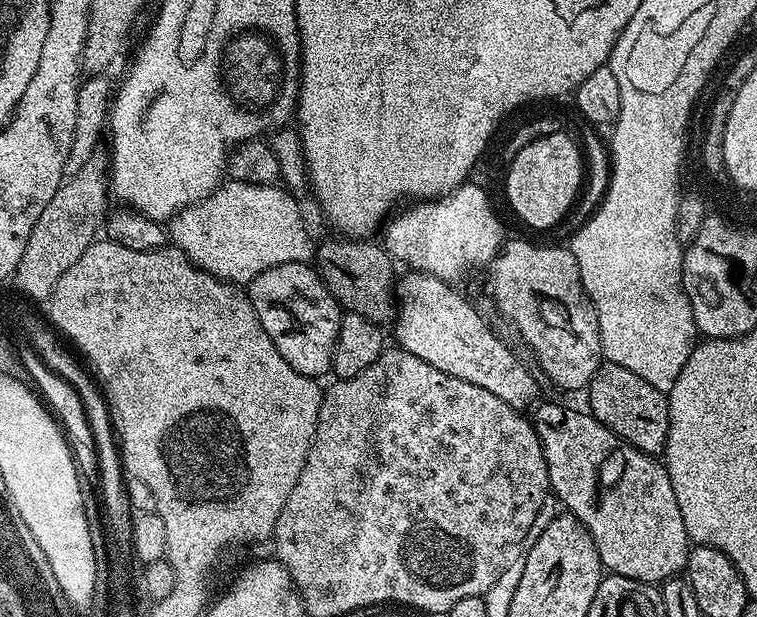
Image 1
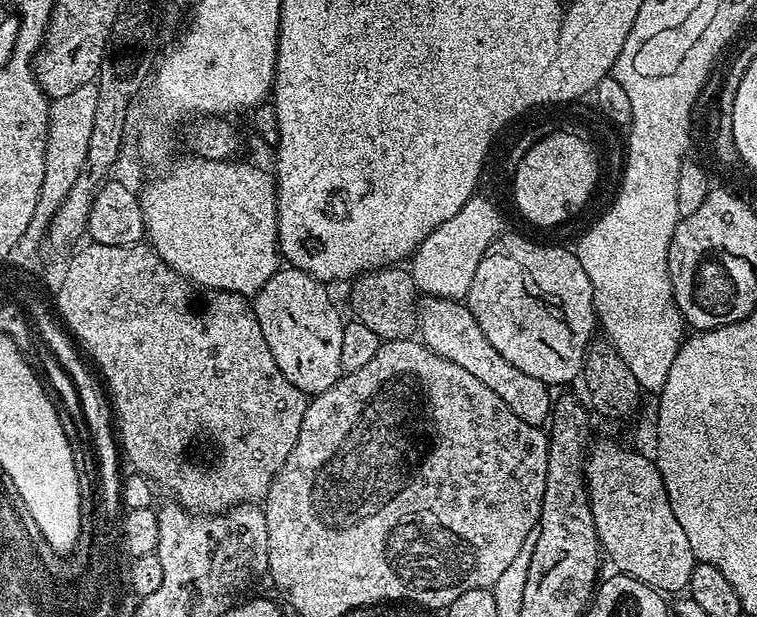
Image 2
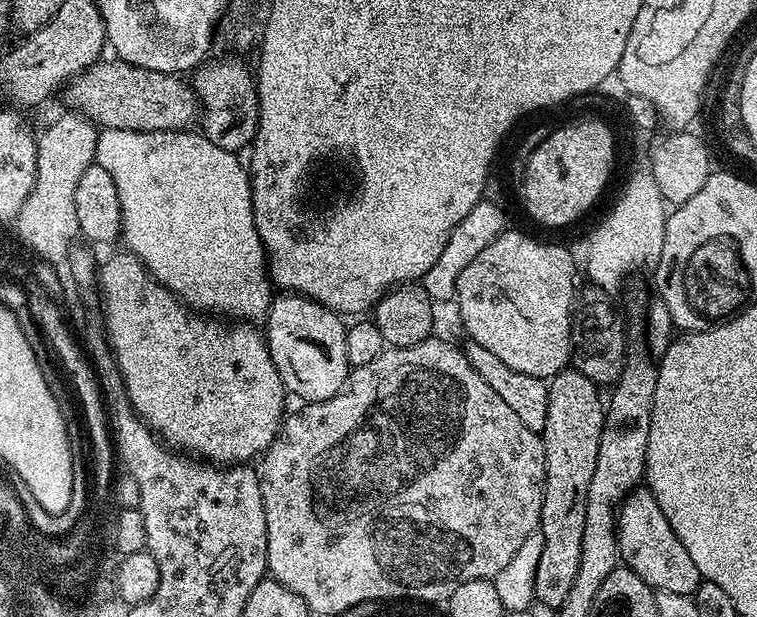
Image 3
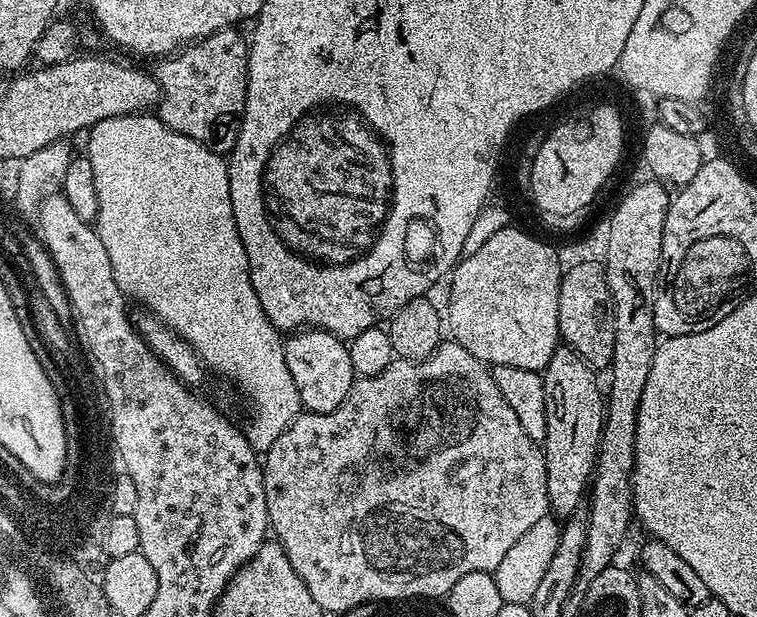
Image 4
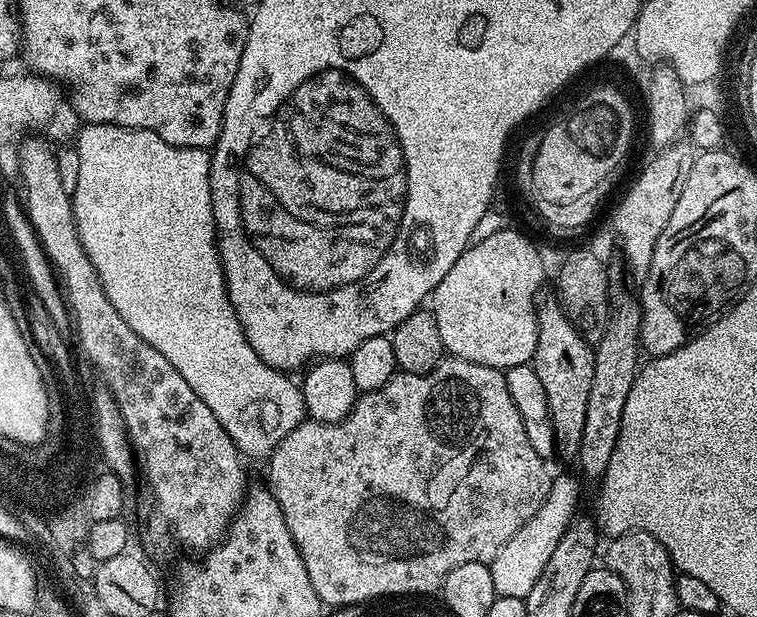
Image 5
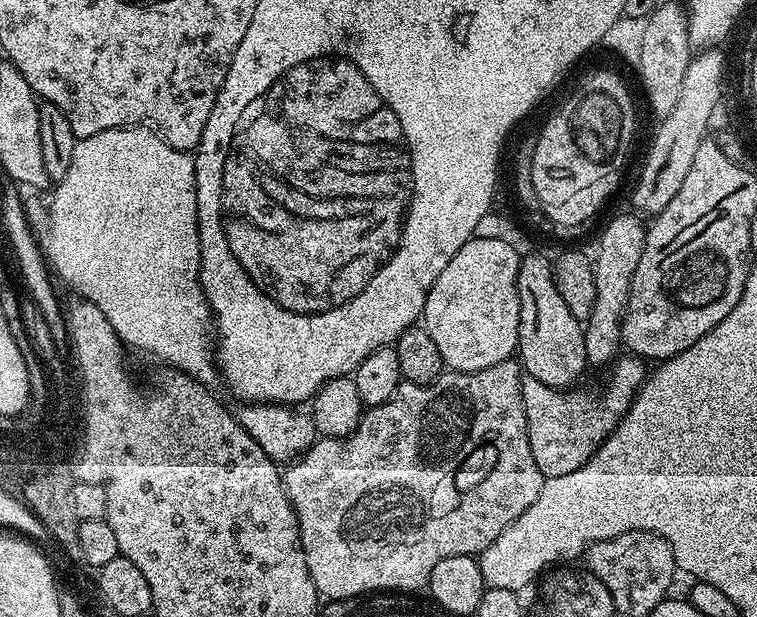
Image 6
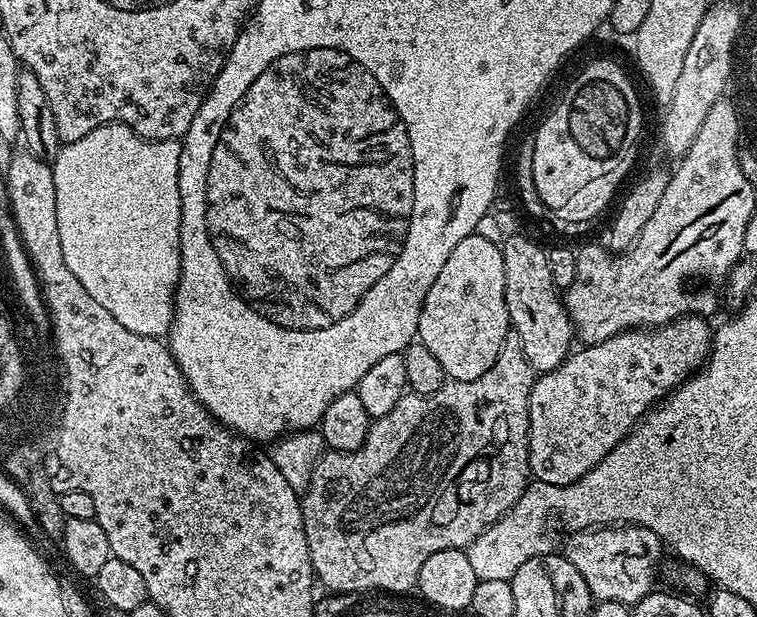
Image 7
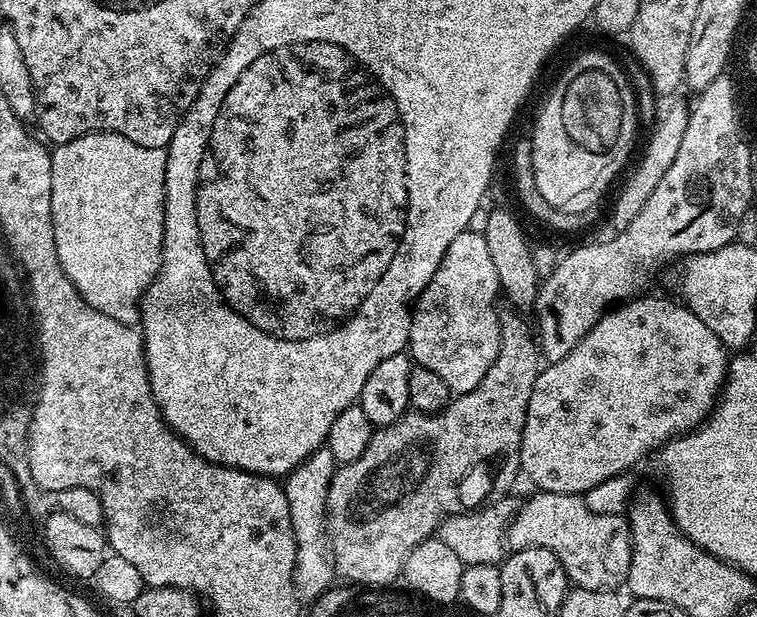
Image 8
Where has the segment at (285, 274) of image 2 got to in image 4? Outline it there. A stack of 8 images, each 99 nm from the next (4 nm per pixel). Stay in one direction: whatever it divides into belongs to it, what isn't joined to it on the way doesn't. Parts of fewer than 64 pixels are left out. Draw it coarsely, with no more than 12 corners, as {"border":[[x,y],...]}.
{"border":[[321,328],[284,340],[307,411],[342,406],[357,374],[348,345]]}

